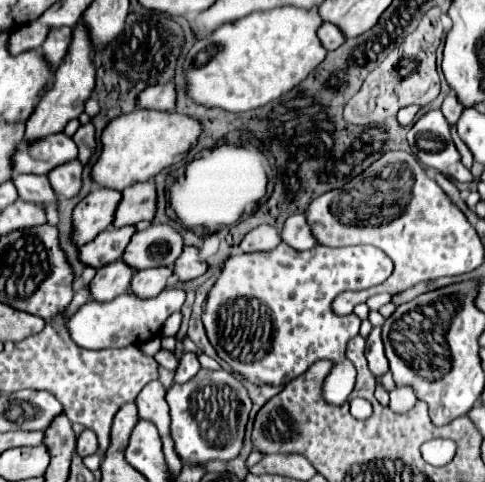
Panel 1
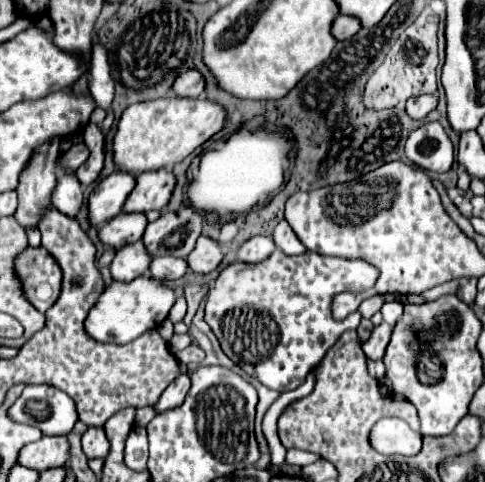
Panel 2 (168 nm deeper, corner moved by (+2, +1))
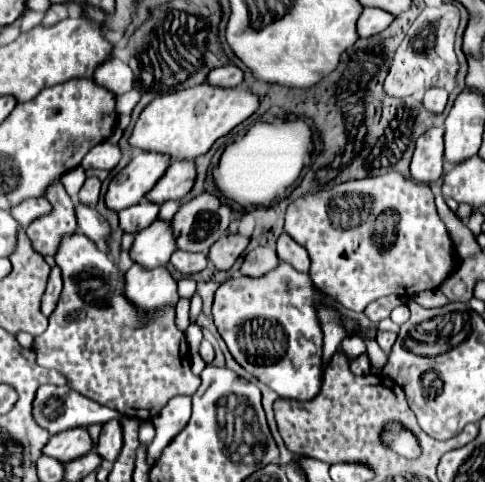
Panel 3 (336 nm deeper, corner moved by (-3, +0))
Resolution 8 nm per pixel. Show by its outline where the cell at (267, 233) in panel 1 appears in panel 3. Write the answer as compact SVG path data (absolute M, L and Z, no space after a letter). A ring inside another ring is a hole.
M256 248L256 250L246 254L240 272L244 276L260 278L260 276L268 274L270 270L274 270L276 266L278 266L278 256L272 248Z

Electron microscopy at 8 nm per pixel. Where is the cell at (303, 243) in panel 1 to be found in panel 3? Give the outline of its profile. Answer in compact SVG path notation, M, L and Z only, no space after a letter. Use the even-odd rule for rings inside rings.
M282 234L278 238L278 258L294 266L298 272L308 272L310 268L308 252L300 244L296 244L288 234Z

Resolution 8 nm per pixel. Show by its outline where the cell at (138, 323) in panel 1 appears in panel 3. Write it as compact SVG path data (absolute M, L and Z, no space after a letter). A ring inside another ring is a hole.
M134 264L126 272L126 296L144 314L152 314L166 304L178 302L176 280L166 266L148 270L140 264Z

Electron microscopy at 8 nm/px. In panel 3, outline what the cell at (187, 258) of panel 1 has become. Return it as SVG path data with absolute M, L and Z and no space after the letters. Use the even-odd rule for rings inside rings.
M228 234L224 238L220 238L208 252L210 262L218 268L218 270L230 270L234 266L234 262L240 258L240 254L246 250L246 246L250 244L248 236L242 234Z

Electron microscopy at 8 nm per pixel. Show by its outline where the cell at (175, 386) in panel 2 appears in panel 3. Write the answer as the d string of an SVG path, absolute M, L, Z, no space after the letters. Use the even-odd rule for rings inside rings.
M176 396L164 406L160 416L154 418L156 436L154 436L152 444L148 446L148 464L150 466L154 466L156 458L160 458L160 450L164 450L164 446L168 446L168 442L172 442L172 438L176 434L180 434L180 430L188 424L190 410L192 410L190 398Z

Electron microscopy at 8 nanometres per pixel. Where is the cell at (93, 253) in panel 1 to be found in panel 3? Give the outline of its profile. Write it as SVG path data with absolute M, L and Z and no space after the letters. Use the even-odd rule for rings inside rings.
M142 200L130 208L124 208L118 214L120 216L120 228L124 232L136 234L136 232L144 230L146 226L150 226L154 222L154 218L158 218L158 210L160 210L158 204L146 202L146 200Z

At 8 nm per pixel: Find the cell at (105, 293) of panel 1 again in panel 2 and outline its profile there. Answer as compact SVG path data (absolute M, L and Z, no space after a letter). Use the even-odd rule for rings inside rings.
M141 241L131 243L121 247L111 263L111 277L113 281L133 281L135 277L141 277L145 273L149 273L149 261L151 257L147 255L147 249L143 247Z

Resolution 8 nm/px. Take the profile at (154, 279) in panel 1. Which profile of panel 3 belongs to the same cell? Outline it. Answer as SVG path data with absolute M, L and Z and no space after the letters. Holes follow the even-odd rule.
M176 250L172 254L172 260L170 264L180 270L182 274L190 276L190 274L196 274L200 270L204 270L208 266L208 256L206 254L192 254L192 252L184 252L184 250Z

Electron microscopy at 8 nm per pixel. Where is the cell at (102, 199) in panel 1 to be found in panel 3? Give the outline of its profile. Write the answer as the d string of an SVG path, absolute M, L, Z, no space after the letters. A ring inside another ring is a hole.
M136 150L130 164L120 170L106 192L106 206L120 212L140 202L168 170L170 158L158 152Z

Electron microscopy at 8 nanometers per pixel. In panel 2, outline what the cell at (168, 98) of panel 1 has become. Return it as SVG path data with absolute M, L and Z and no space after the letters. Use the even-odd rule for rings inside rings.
M191 69L191 71L181 73L175 79L175 85L171 87L171 91L177 97L201 97L203 95L203 87L205 87L203 77L195 69Z

